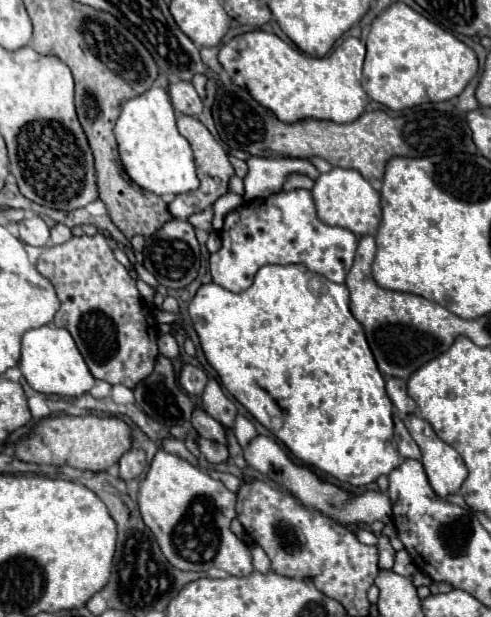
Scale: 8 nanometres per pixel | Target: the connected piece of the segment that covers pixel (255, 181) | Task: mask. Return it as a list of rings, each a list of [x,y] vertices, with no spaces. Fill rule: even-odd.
[[[252,156],[246,164],[248,164],[248,174],[244,178],[244,188],[246,188],[244,198],[248,202],[278,194],[286,178],[292,174],[304,174],[304,176],[310,176],[312,180],[320,176],[316,166],[310,160],[302,160],[302,158],[256,158]]]

